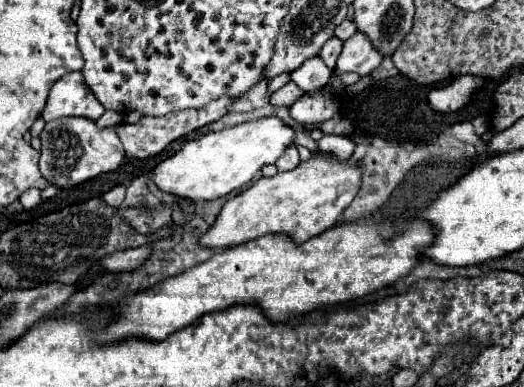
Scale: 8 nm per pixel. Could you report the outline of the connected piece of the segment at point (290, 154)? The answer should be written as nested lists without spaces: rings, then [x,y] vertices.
[[[294,145],[288,147],[288,151],[274,163],[278,167],[278,171],[288,171],[288,169],[294,169],[296,165],[300,163],[300,157],[298,157],[298,149]]]

